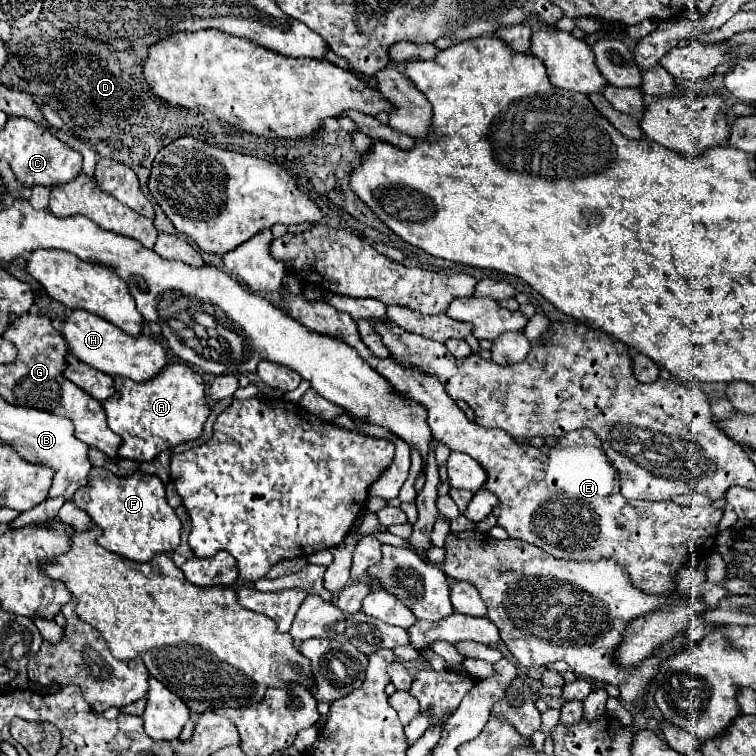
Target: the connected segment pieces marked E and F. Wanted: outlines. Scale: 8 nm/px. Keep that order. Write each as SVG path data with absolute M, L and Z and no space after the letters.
M281 289L281 295L283 295L287 311L293 319L301 321L301 325L305 325L307 329L311 329L315 333L341 339L349 347L357 349L361 359L365 357L365 361L383 379L387 379L389 387L397 395L423 405L427 409L427 425L439 443L445 443L451 451L461 451L461 453L473 455L473 459L477 459L485 467L485 471L489 475L485 489L489 489L491 493L495 493L499 497L499 505L493 511L493 515L497 517L497 525L503 527L509 533L509 537L537 545L539 549L553 555L555 559L571 559L571 561L611 559L611 561L619 563L621 567L625 567L625 571L633 579L633 585L637 585L639 589L645 589L645 593L669 593L669 589L677 589L673 583L673 577L683 569L687 557L691 557L695 547L703 545L705 551L711 551L711 545L715 543L715 537L717 537L717 525L723 517L723 509L719 509L719 507L683 507L673 501L661 501L661 503L631 501L629 503L629 499L625 499L619 493L617 469L607 459L605 451L601 449L601 441L595 437L595 433L591 429L577 429L577 431L567 433L567 437L565 437L567 439L567 455L565 457L563 455L555 457L549 445L537 449L529 443L517 443L509 433L505 433L501 429L485 429L485 427L469 421L465 417L465 413L455 405L455 401L445 393L445 389L441 389L441 383L433 381L433 377L417 377L417 373L405 373L405 369L401 369L401 365L397 365L391 357L387 357L387 359L373 357L373 353L369 353L369 349L365 349L365 345L359 337L357 323L347 313L333 309L325 301L309 303L309 301L305 301L303 295L295 297L295 295L289 295L285 289Z
M93 467L89 483L77 491L73 503L103 529L99 545L129 561L145 563L157 553L175 551L179 545L181 523L165 499L165 485L155 475L135 471L129 477L117 477L105 467Z

